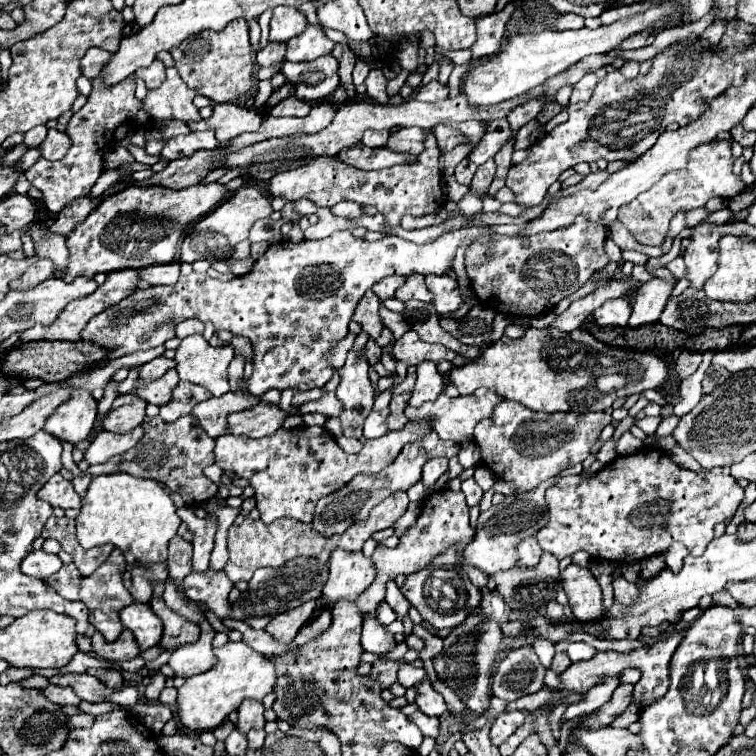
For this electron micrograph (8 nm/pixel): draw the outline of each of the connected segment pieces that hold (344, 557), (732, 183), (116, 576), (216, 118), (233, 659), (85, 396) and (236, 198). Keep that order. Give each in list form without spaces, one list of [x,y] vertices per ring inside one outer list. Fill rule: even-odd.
[[[336,549],[332,555],[330,555],[330,579],[328,583],[324,585],[324,601],[328,603],[336,603],[338,599],[352,599],[352,597],[358,597],[376,577],[376,567],[374,567],[374,561],[370,557],[364,557],[362,551],[344,551],[344,549]]]
[[[714,139],[710,143],[698,145],[690,151],[688,165],[678,171],[666,173],[656,185],[652,185],[650,191],[640,193],[630,205],[622,205],[618,211],[618,221],[624,223],[624,227],[632,233],[632,237],[642,245],[662,245],[664,237],[668,233],[668,223],[678,211],[692,211],[696,207],[704,207],[708,199],[724,197],[730,199],[746,189],[746,185],[732,173],[732,143]]]
[[[114,549],[112,555],[90,577],[82,579],[82,585],[80,585],[80,601],[90,609],[90,623],[102,633],[102,637],[106,641],[116,641],[120,637],[120,633],[124,631],[120,617],[118,617],[120,599],[124,599],[124,607],[132,603],[132,595],[124,587],[124,581],[122,581],[124,569],[126,569],[126,561],[124,561],[122,553],[118,549]]]
[[[218,103],[214,107],[214,115],[210,119],[202,119],[200,123],[188,123],[192,131],[214,131],[220,143],[228,143],[234,137],[248,133],[248,131],[258,131],[258,127],[264,123],[266,117],[262,117],[254,109],[246,109],[238,103]]]
[[[228,641],[224,647],[214,649],[214,655],[218,657],[218,663],[202,673],[188,677],[186,683],[178,689],[178,717],[180,723],[190,731],[212,731],[218,725],[222,725],[232,711],[238,709],[238,705],[244,699],[264,699],[276,681],[274,665],[270,665],[264,655],[250,649],[244,641],[234,643]]]
[[[74,389],[72,395],[46,421],[44,431],[78,445],[90,437],[96,413],[98,401],[92,397],[92,393],[86,389]]]
[[[240,187],[226,201],[222,201],[214,211],[204,215],[194,225],[194,231],[184,237],[182,247],[180,247],[180,261],[182,263],[194,263],[194,261],[200,261],[200,259],[208,259],[208,261],[230,259],[232,253],[234,253],[234,245],[244,241],[248,237],[252,225],[258,219],[270,217],[270,213],[272,213],[270,199],[266,199],[254,187]]]

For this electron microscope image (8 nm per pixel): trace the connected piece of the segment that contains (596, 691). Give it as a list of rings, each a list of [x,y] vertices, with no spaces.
[[[620,675],[616,677],[606,677],[604,681],[600,681],[598,685],[594,685],[588,693],[584,693],[584,697],[576,703],[572,703],[568,707],[568,711],[564,713],[566,719],[574,719],[574,717],[580,717],[584,713],[592,713],[594,709],[602,707],[614,693],[614,689],[620,685]]]

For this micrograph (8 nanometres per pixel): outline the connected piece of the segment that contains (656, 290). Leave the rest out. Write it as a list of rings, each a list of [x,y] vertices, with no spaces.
[[[652,277],[650,281],[638,285],[632,305],[632,315],[630,315],[630,327],[656,323],[660,313],[664,311],[664,305],[674,285],[676,279],[658,279],[658,277]]]

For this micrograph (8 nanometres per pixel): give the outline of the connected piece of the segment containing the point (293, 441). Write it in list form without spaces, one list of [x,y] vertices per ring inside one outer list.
[[[434,417],[408,421],[400,431],[388,431],[380,439],[366,441],[358,455],[346,455],[324,427],[296,427],[290,431],[278,429],[278,433],[262,439],[222,435],[216,439],[216,465],[224,471],[236,471],[240,477],[250,481],[250,485],[256,489],[256,507],[264,523],[272,523],[280,517],[310,523],[318,499],[338,491],[358,473],[374,475],[388,467],[404,445],[432,431],[432,419]]]

